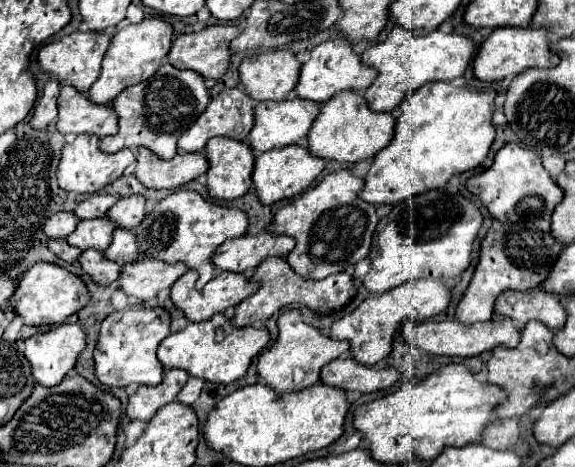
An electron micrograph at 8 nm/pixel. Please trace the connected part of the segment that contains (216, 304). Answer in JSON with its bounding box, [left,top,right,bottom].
[171,270,257,322]

